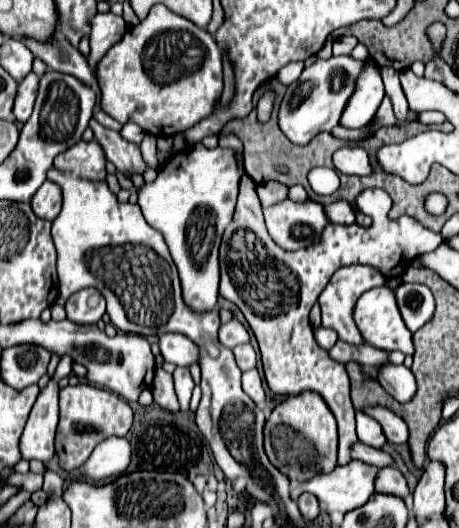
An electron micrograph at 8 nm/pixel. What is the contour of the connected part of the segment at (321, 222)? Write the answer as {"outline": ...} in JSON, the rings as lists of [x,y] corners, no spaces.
{"outline":[[[282,201],[264,209],[264,219],[272,239],[286,251],[306,249],[320,241],[322,231],[330,225],[324,205],[316,201]]]}

